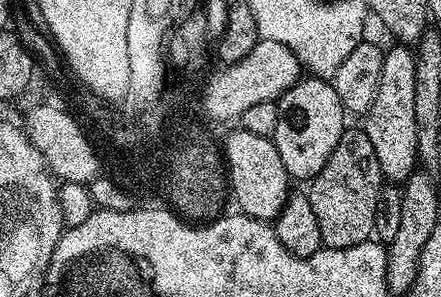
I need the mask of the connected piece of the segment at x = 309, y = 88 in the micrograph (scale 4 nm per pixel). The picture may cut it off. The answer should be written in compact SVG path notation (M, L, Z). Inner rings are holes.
M301 77L289 91L285 91L276 103L278 125L274 142L282 165L286 165L293 180L311 181L324 168L326 161L340 145L340 138L346 129L346 112L338 93L331 82L319 77Z

